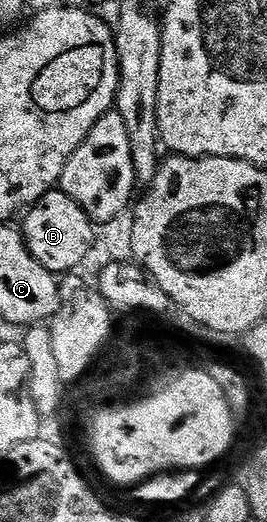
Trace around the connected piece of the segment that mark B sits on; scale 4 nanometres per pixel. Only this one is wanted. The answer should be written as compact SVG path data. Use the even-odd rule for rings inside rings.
M61 189L48 192L40 201L25 212L20 234L27 250L37 263L55 275L61 275L75 268L77 270L88 253L91 243L96 238L95 224L86 218L80 210Z

